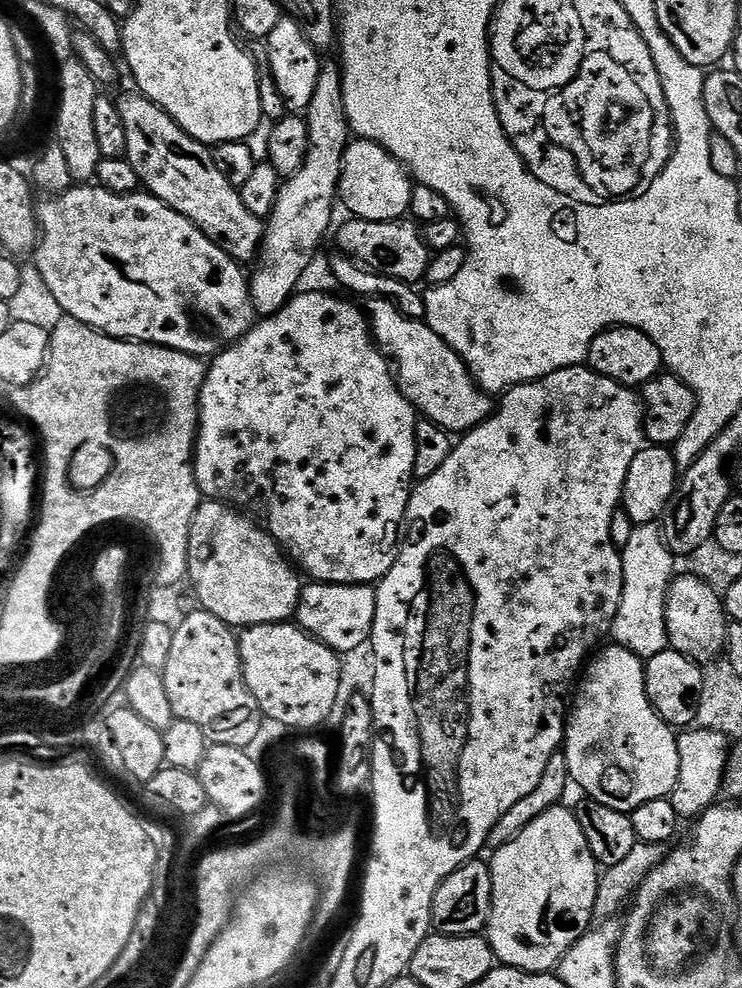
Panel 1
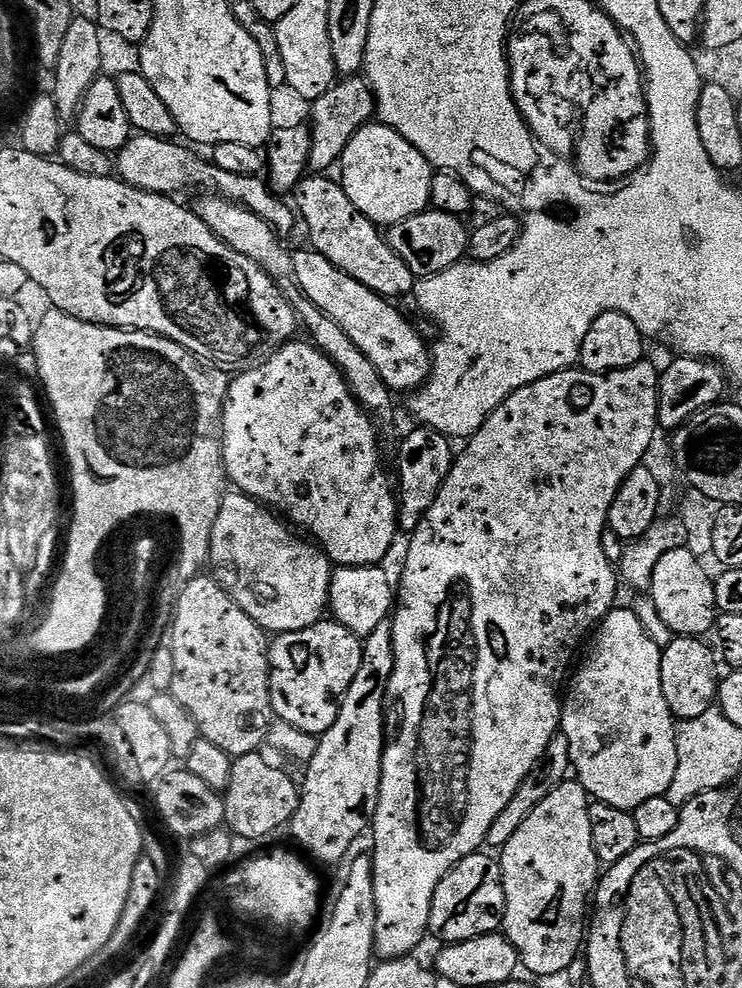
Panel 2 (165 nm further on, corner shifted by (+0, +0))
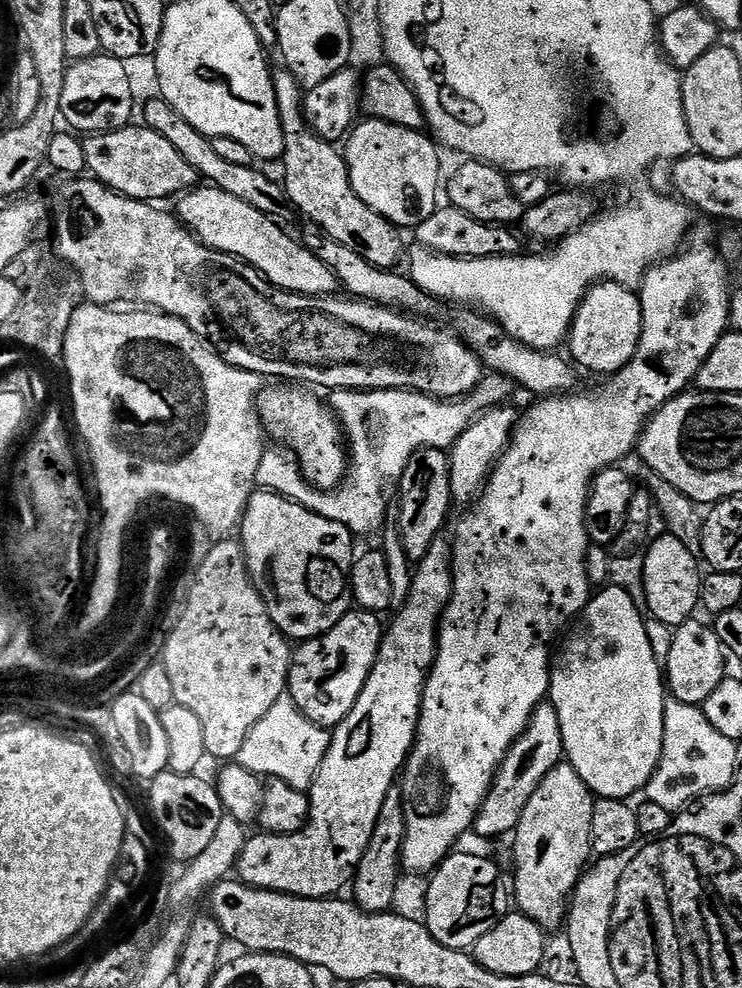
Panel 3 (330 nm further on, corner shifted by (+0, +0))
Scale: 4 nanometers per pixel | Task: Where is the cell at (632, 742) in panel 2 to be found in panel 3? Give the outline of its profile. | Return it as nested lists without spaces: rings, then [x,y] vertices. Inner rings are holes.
[[[604,586],[597,592],[600,593],[589,599],[575,621],[564,653],[561,656],[559,653],[550,669],[552,685],[548,687],[548,696],[558,714],[558,726],[562,726],[567,763],[597,797],[628,800],[635,792],[643,793],[660,761],[664,741],[666,676],[661,661],[657,660],[654,650],[650,650],[650,638],[646,638],[646,616],[639,612],[630,594],[615,586]]]

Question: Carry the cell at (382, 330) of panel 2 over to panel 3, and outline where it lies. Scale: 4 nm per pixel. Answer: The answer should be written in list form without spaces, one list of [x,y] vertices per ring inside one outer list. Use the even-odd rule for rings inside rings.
[[[197,186],[183,193],[178,203],[180,205],[177,206],[175,215],[179,223],[183,224],[197,240],[201,240],[207,248],[213,248],[215,252],[236,256],[243,264],[256,269],[275,288],[281,288],[284,292],[298,292],[301,296],[331,296],[337,291],[336,275],[325,264],[318,262],[313,252],[304,247],[297,237],[295,240],[290,233],[283,232],[277,221],[262,214],[260,210],[254,210],[250,202],[234,198],[234,194],[226,194],[211,186]]]

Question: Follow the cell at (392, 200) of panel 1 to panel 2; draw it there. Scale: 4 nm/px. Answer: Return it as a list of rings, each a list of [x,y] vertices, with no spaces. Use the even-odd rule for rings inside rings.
[[[369,122],[357,130],[340,155],[339,172],[338,180],[346,190],[346,198],[350,198],[360,213],[377,226],[391,226],[429,211],[434,175],[432,164],[390,126]]]

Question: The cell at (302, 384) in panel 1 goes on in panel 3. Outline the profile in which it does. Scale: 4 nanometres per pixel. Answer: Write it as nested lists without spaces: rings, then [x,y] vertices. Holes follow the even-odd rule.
[[[280,386],[284,388],[265,387],[260,393],[258,401],[258,411],[260,413],[260,422],[264,426],[264,431],[269,437],[277,440],[277,445],[283,446],[291,455],[296,457],[300,463],[300,471],[308,479],[308,483],[314,488],[321,490],[331,490],[339,488],[344,483],[350,472],[350,452],[346,447],[346,437],[342,431],[342,425],[335,412],[327,403],[324,404],[316,396],[311,396],[311,391],[300,390],[304,392],[295,392],[295,387]]]

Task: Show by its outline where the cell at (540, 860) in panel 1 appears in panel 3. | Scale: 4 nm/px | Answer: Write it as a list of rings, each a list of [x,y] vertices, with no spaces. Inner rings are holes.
[[[561,762],[554,770],[550,770],[550,774],[546,774],[546,778],[542,778],[542,782],[538,786],[538,790],[534,790],[534,798],[530,798],[530,802],[526,806],[526,810],[522,814],[522,818],[518,822],[514,839],[516,839],[516,892],[514,888],[514,904],[524,915],[529,916],[535,924],[540,925],[545,930],[551,930],[565,923],[566,913],[570,907],[570,897],[576,890],[576,885],[580,883],[580,877],[585,871],[586,865],[589,863],[588,856],[593,855],[592,839],[590,838],[590,818],[594,814],[594,794],[586,786],[586,782],[582,782],[582,778],[572,769],[572,765],[567,762]]]

